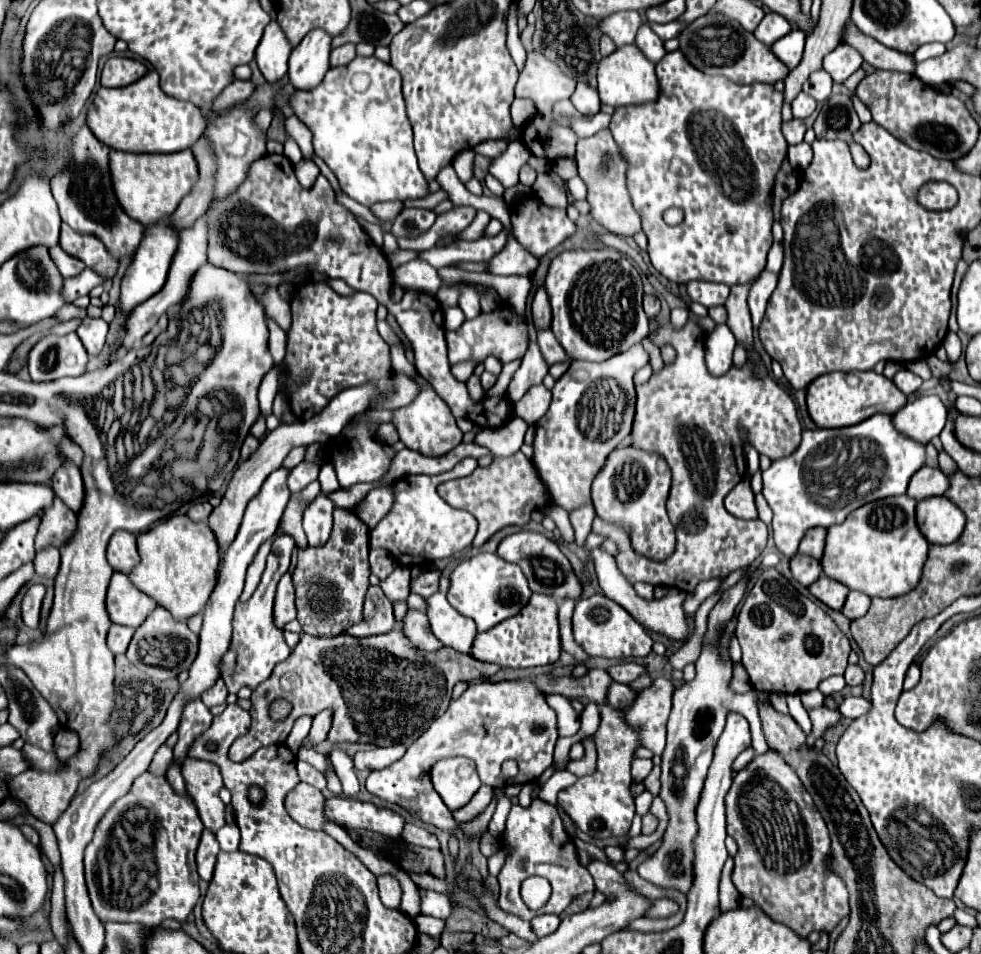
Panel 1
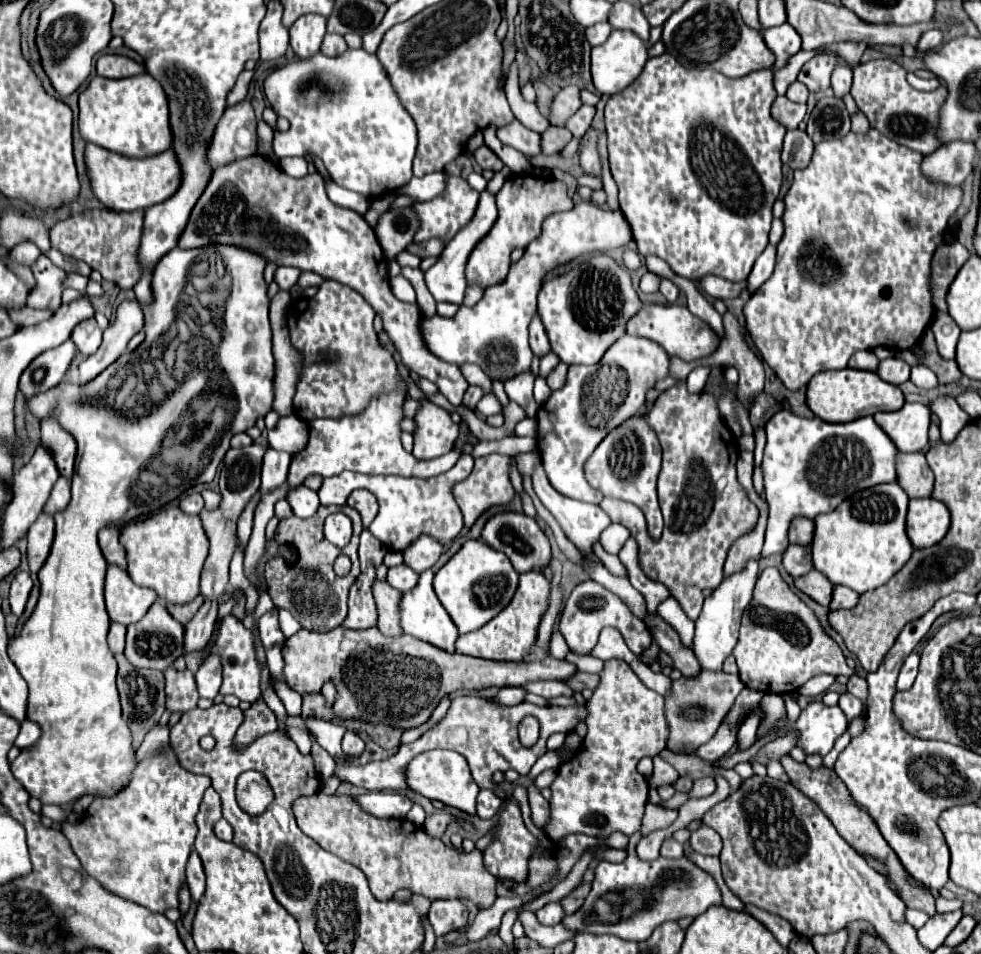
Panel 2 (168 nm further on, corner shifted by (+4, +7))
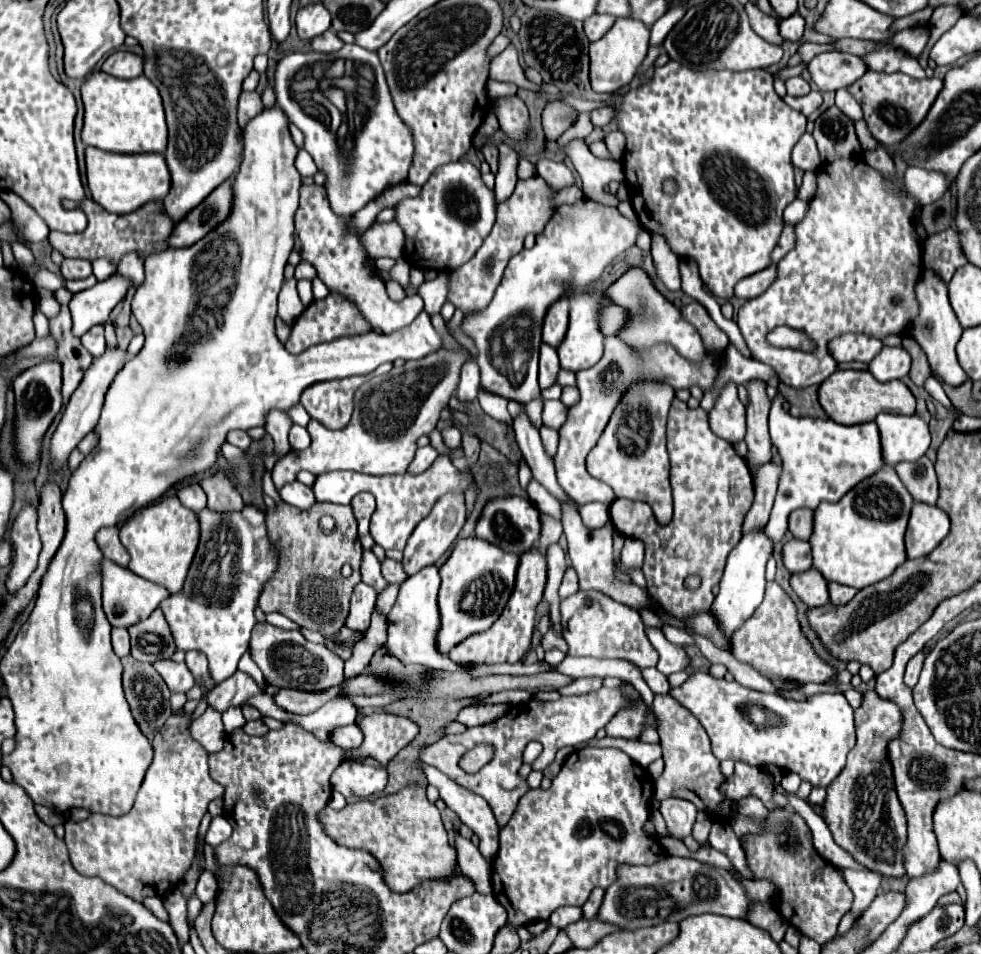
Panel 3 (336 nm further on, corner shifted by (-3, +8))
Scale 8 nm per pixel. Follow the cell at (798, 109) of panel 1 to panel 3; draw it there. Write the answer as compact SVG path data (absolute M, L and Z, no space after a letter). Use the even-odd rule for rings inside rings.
M801 76L787 80L787 94L789 94L789 96L807 96L809 92L811 92L809 82L803 80Z

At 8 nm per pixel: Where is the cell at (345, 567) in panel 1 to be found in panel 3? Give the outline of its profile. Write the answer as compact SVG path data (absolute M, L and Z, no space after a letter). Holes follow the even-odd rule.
M277 504L275 510L267 510L267 532L269 540L275 546L275 552L279 556L277 562L277 572L273 574L273 580L265 584L261 596L259 596L259 606L265 614L269 612L281 612L287 618L291 618L295 624L317 630L325 636L331 636L339 632L339 628L345 624L347 614L349 614L349 598L355 588L355 584L361 582L361 542L357 540L357 520L353 516L351 506L337 506L337 504L315 504L309 510L299 510L289 504ZM321 516L333 516L335 518L335 528L333 532L325 534L319 520ZM351 564L353 574L349 578L341 576L341 566Z

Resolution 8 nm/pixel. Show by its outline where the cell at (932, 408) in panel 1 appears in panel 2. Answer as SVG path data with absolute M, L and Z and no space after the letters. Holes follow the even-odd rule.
M904 403L900 411L874 413L874 421L884 429L900 453L916 453L928 443L930 411L922 403Z

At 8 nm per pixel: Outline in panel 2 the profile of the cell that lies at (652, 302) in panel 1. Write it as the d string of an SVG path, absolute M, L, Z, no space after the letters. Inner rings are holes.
M646 271L646 273L642 275L642 279L640 279L640 289L642 289L644 293L656 293L658 287L660 287L660 281L662 281L660 275L656 275L656 273L652 273L652 271Z

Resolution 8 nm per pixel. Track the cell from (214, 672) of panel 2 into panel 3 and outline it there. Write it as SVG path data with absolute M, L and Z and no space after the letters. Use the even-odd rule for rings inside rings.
M255 506L241 512L219 514L211 510L199 512L201 542L189 568L185 588L161 602L161 610L171 626L179 650L201 650L209 660L209 676L213 684L227 680L249 646L255 626L255 606L263 584L277 568L277 554L267 538L265 516Z

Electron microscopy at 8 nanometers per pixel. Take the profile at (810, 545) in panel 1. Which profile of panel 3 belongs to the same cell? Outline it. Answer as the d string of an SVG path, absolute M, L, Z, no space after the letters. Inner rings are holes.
M799 508L789 516L789 532L799 540L809 540L813 534L813 510Z

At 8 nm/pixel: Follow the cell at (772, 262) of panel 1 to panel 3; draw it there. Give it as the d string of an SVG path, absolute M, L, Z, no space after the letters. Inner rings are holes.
M793 200L787 208L785 208L785 214L783 214L783 220L785 224L797 224L803 216L805 216L805 210L807 210L807 202L803 200Z

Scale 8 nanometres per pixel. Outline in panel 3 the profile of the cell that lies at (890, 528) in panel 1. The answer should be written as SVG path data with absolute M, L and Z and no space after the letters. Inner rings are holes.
M885 466L877 474L869 476L861 484L857 484L837 504L821 502L819 508L815 510L813 536L809 540L811 550L813 550L813 566L825 576L825 580L853 586L857 590L885 580L907 560L907 556L905 556L905 530L907 530L911 506L913 506L913 496L903 486L903 482L899 480L893 466Z

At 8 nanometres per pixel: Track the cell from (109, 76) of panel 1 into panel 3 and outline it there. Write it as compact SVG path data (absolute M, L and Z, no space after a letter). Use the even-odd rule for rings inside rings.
M113 52L101 66L103 72L115 76L115 78L137 78L143 74L143 58L139 58L133 52Z

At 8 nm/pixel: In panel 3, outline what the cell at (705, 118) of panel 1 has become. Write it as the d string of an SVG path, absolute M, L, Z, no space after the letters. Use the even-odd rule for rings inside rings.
M669 60L665 66L655 68L651 80L647 84L641 84L639 88L631 88L621 96L621 104L615 114L617 126L623 132L627 144L625 144L625 154L623 154L623 168L625 168L625 182L631 194L631 206L641 216L641 226L643 226L643 216L649 216L655 224L655 234L661 234L671 250L681 258L681 260L693 260L699 266L699 274L703 284L711 290L713 296L717 298L731 298L733 296L733 286L745 278L751 276L763 268L769 266L769 254L775 248L779 234L783 230L783 210L789 202L795 200L797 196L797 186L793 180L793 164L791 164L791 150L795 142L801 138L805 132L805 116L791 110L775 92L773 88L773 76L767 70L747 70L747 72L731 72L731 70L691 70L679 62ZM673 178L679 186L679 192L671 198L663 192L663 180Z

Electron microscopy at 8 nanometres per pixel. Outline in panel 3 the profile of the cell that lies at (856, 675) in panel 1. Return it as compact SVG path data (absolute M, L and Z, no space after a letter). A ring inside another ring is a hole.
M865 690L861 694L863 694L863 702L855 710L857 744L849 752L847 764L845 764L841 776L837 776L837 780L833 780L833 784L829 784L829 788L827 788L827 798L823 802L823 818L829 824L835 842L839 846L843 846L847 852L851 852L857 862L861 862L863 866L867 866L871 870L883 872L887 876L901 878L901 876L905 876L905 870L901 864L901 848L907 840L907 822L905 822L905 812L901 808L901 802L895 794L891 766L885 756L887 742L893 740L901 732L901 712L899 712L897 704L893 704L889 700L881 700L875 690Z

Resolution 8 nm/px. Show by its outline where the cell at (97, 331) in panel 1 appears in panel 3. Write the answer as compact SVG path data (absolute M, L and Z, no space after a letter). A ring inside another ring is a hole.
M93 326L91 330L87 330L81 336L83 346L93 354L93 356L101 356L101 352L105 352L105 338L103 338L103 326Z

